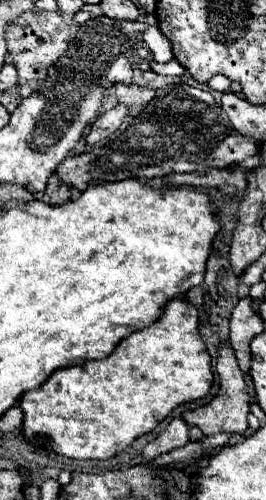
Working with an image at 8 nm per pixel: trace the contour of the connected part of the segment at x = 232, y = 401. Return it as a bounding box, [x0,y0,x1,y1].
[183,340,249,436]

